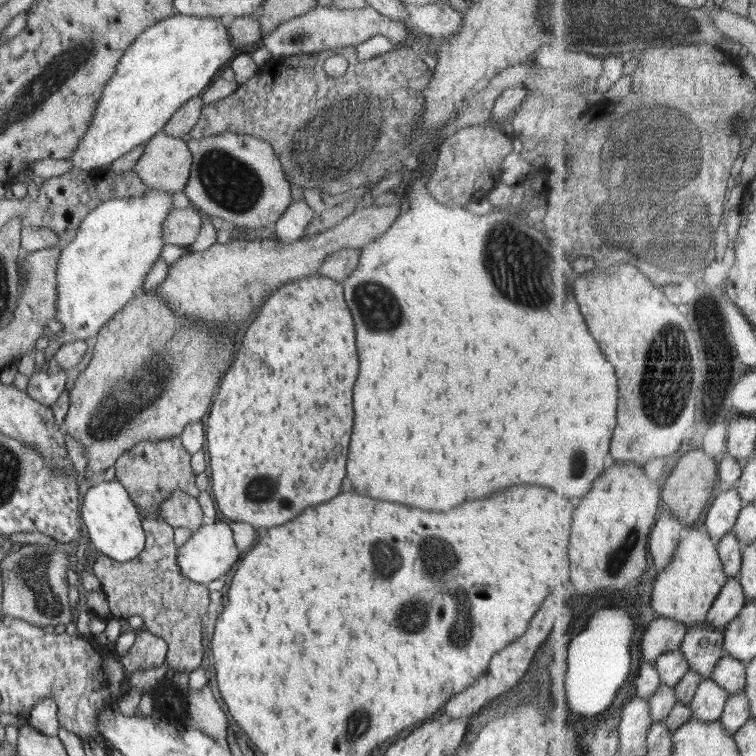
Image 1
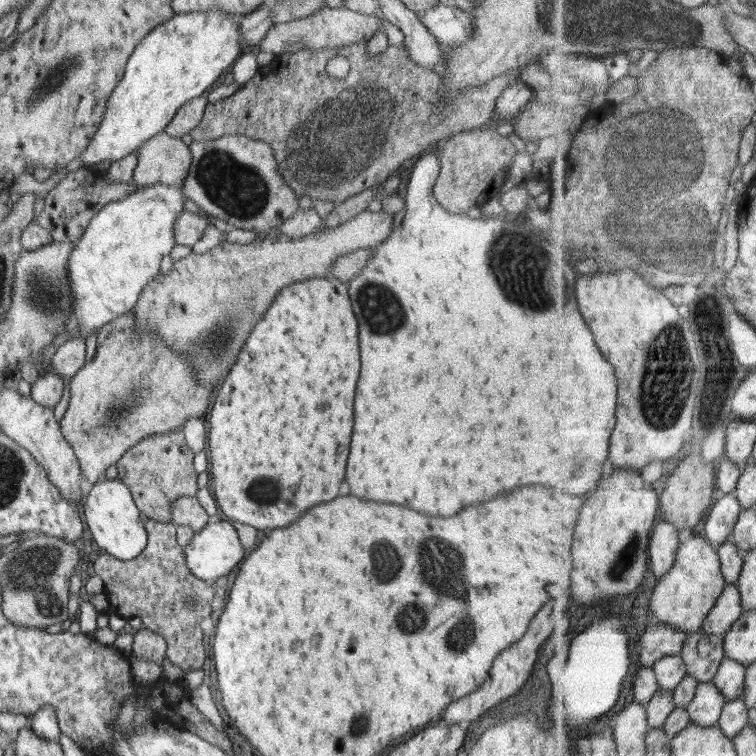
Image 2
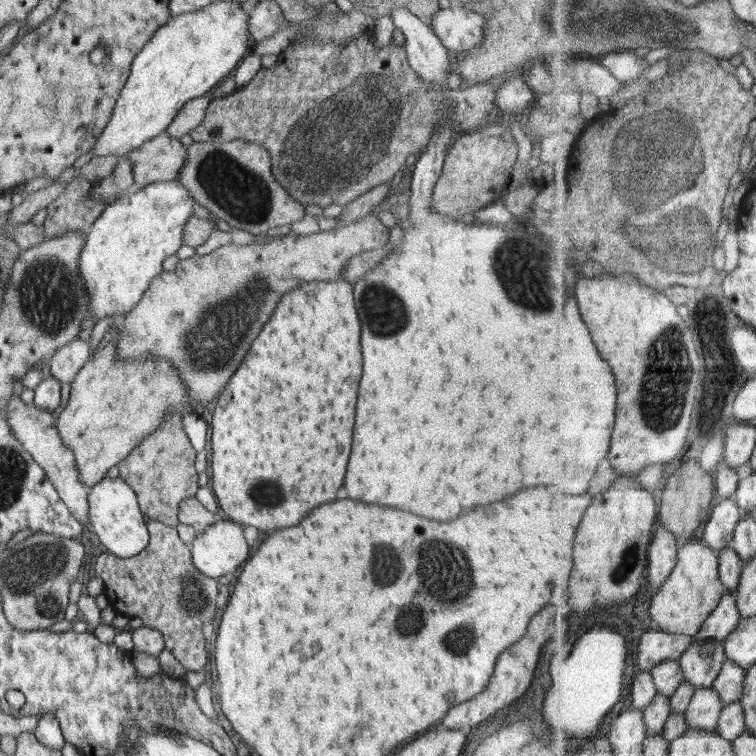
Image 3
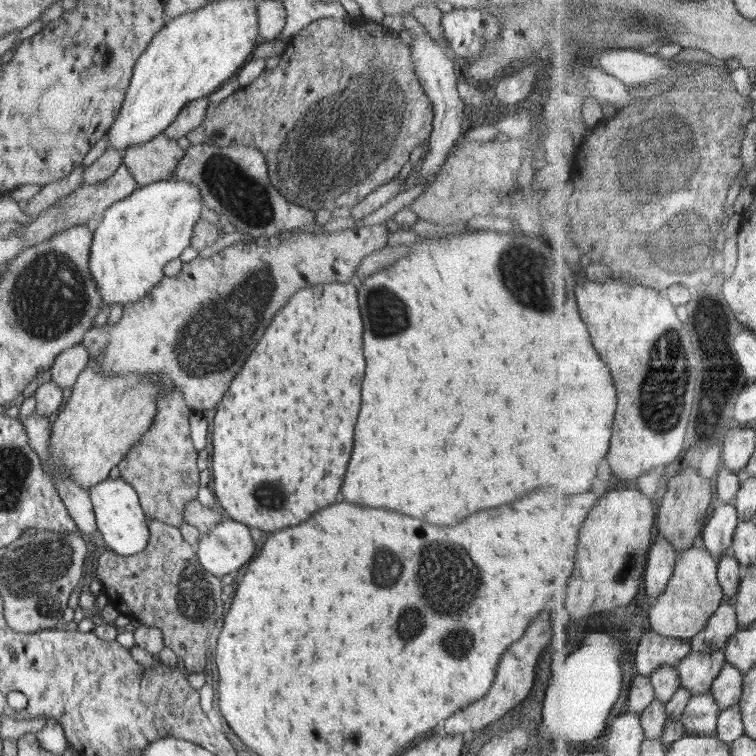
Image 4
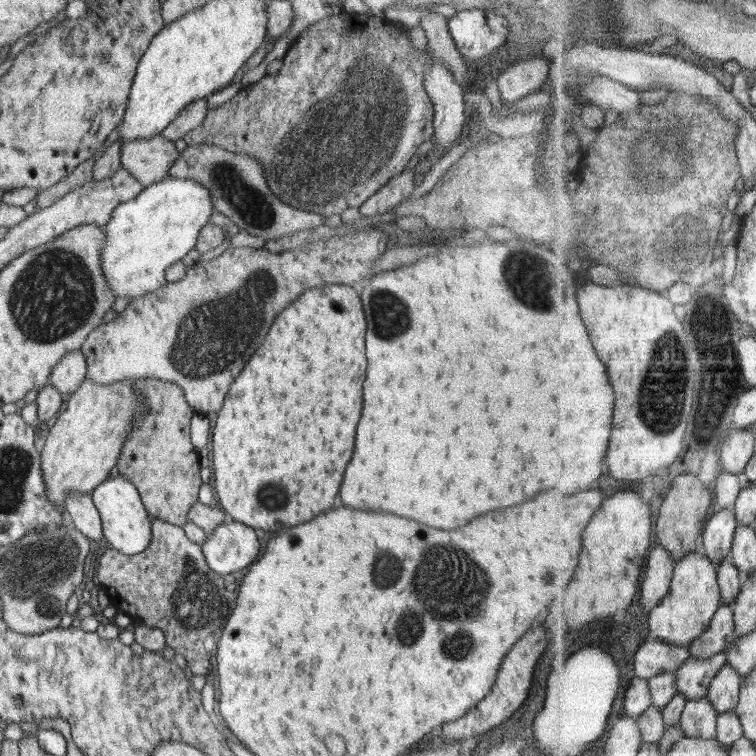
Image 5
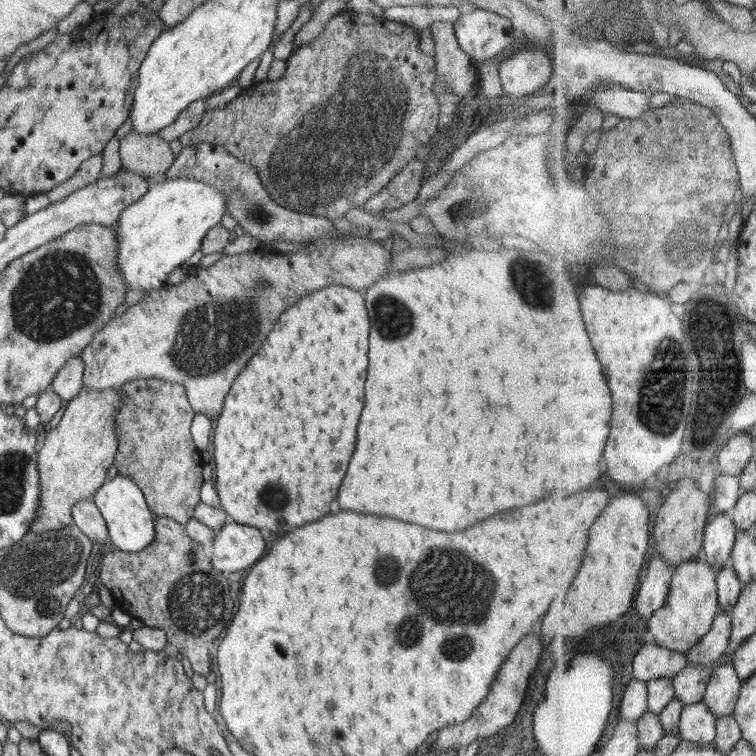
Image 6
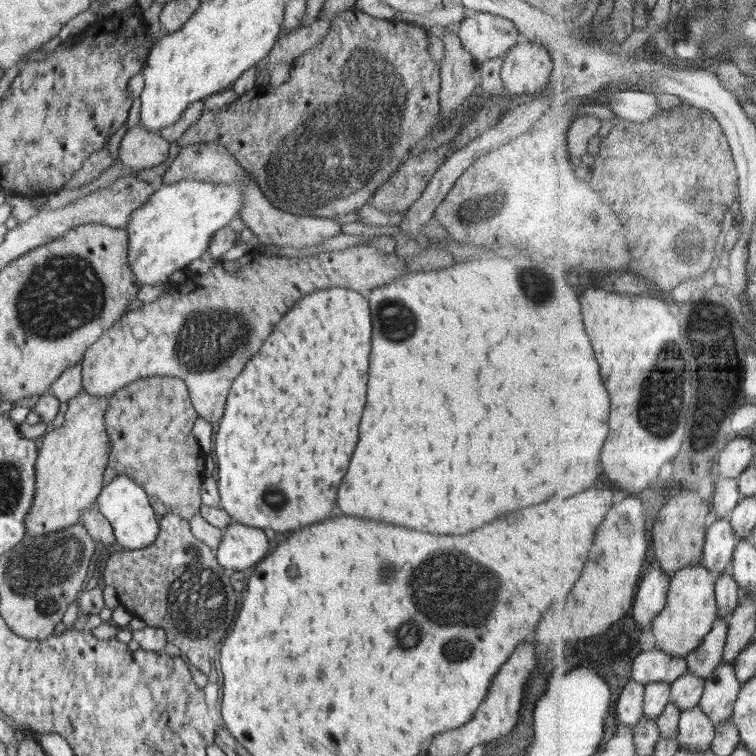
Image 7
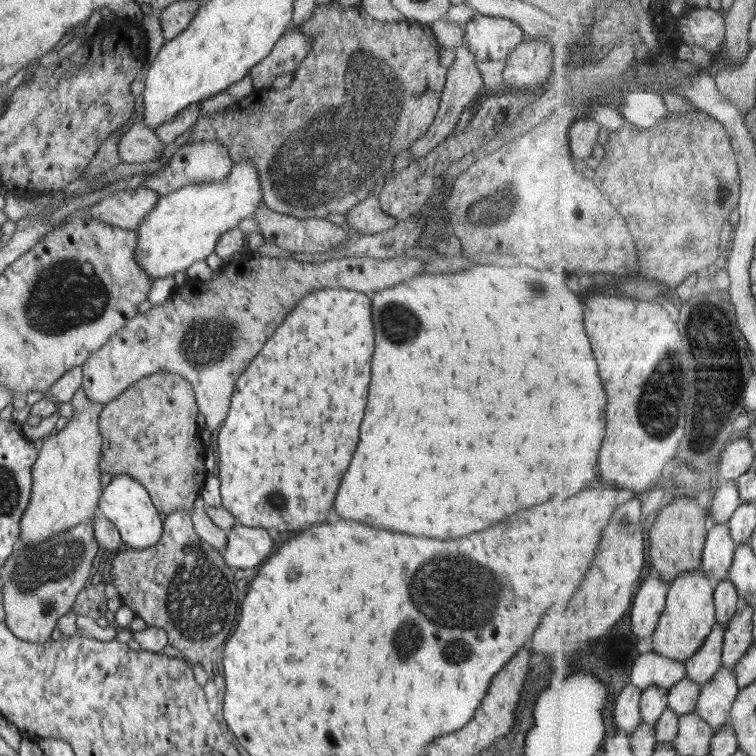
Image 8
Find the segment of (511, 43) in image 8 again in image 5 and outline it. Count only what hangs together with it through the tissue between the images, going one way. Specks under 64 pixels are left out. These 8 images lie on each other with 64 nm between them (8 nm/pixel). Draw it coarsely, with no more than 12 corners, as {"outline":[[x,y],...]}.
{"outline":[[456,12],[450,36],[467,61],[506,44],[509,19]]}

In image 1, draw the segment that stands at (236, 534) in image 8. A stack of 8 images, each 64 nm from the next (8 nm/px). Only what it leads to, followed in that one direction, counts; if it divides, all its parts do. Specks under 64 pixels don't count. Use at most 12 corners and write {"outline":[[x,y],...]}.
{"outline":[[205,523],[178,548],[177,565],[208,585],[239,561],[230,526]]}

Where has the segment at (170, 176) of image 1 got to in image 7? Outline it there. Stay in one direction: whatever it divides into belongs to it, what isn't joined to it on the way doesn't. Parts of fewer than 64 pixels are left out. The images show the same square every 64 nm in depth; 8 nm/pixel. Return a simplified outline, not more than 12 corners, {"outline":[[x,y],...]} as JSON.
{"outline":[[142,125],[127,130],[118,160],[141,170],[165,164],[170,143]]}

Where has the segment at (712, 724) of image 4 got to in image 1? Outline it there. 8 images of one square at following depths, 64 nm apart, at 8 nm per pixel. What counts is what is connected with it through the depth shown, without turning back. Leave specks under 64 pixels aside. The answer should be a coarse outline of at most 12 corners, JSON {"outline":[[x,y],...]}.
{"outline":[[706,679],[691,707],[708,722],[725,715],[731,692]]}

